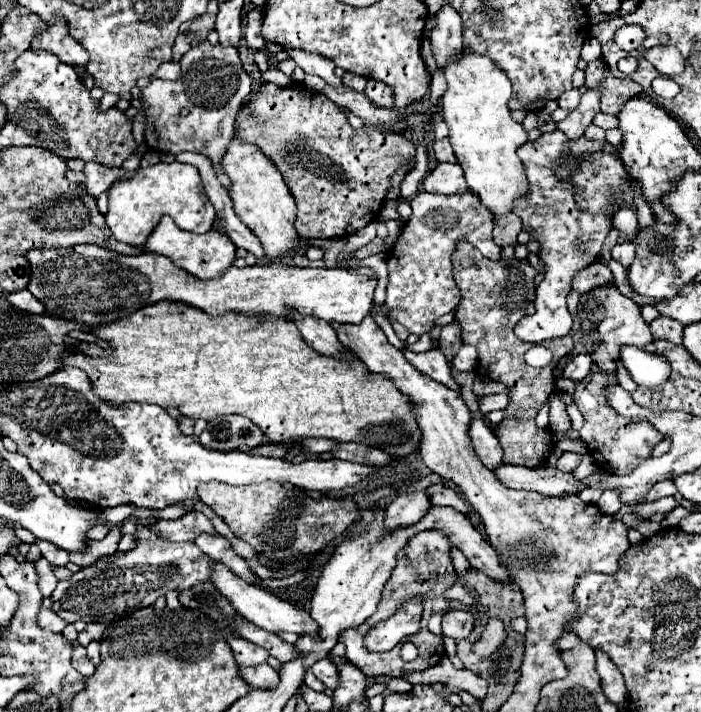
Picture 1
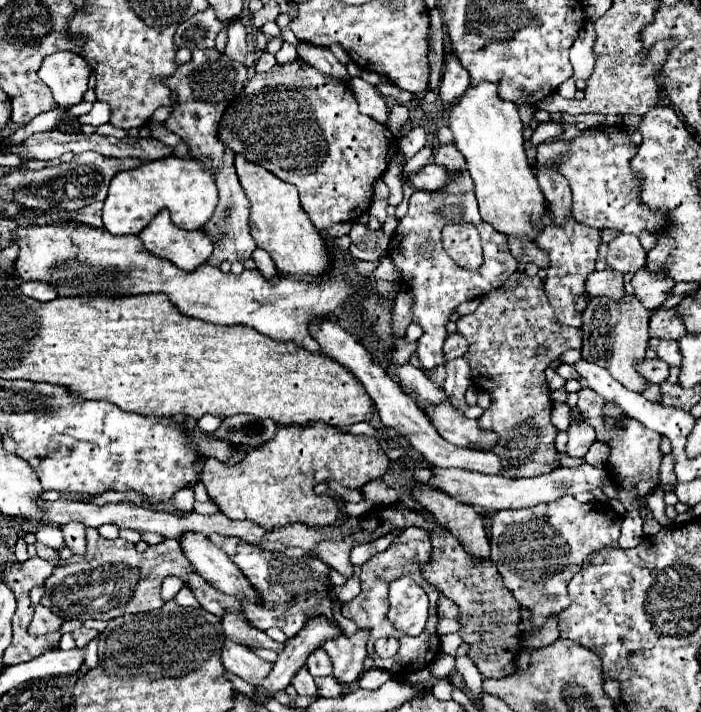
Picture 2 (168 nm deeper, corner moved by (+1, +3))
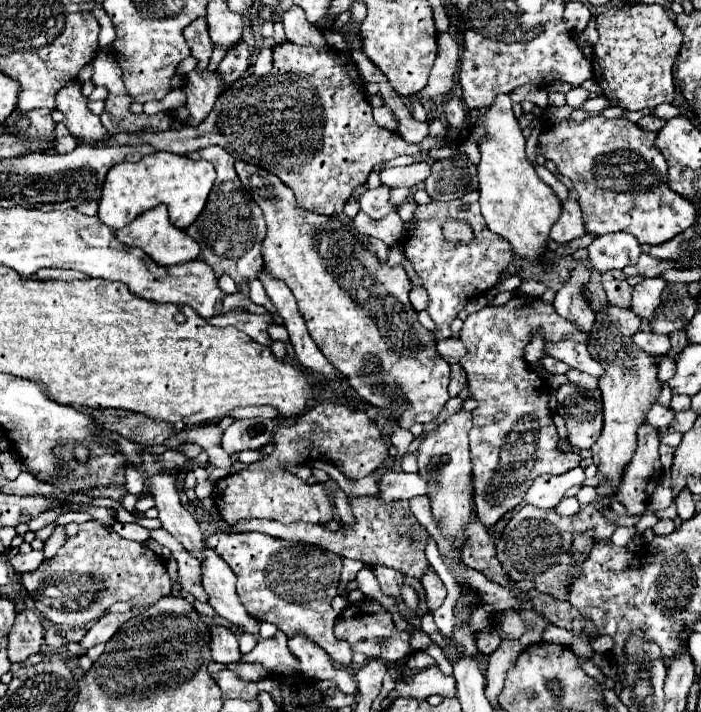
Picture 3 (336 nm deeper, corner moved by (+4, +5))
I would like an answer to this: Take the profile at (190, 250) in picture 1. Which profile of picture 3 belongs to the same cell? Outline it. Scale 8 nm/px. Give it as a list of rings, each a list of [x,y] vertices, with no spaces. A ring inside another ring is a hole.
[[[157,205],[155,209],[149,209],[145,213],[141,213],[139,217],[135,217],[129,225],[125,225],[123,229],[113,231],[115,237],[127,245],[127,247],[139,247],[143,249],[155,263],[159,265],[179,265],[179,263],[189,263],[197,257],[197,253],[201,251],[201,247],[197,245],[197,241],[193,241],[191,237],[185,237],[185,231],[173,227],[167,219],[167,209],[165,205]]]

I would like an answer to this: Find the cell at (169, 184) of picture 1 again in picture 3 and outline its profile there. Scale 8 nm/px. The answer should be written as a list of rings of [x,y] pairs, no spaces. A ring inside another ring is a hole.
[[[153,153],[145,155],[137,163],[119,163],[109,169],[99,199],[97,217],[111,229],[129,225],[137,215],[165,203],[169,209],[169,221],[177,229],[187,229],[207,203],[209,191],[215,181],[215,169],[209,161],[193,161],[187,155],[175,153]]]

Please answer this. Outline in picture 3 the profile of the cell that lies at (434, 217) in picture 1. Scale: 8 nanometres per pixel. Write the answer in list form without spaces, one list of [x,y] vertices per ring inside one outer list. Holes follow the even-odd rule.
[[[471,191],[463,195],[461,199],[455,199],[451,203],[429,203],[429,205],[417,205],[415,217],[419,219],[415,223],[415,229],[409,233],[409,239],[405,241],[405,257],[413,263],[417,275],[423,281],[423,287],[429,293],[429,307],[427,313],[437,323],[439,331],[435,333],[437,339],[451,337],[451,321],[457,317],[457,313],[467,305],[471,297],[483,295],[487,289],[491,289],[499,275],[505,271],[505,267],[513,261],[511,245],[491,233],[485,225],[485,219],[479,211],[479,193]],[[447,219],[461,219],[471,225],[473,241],[467,245],[453,245],[451,241],[443,239],[441,229]]]

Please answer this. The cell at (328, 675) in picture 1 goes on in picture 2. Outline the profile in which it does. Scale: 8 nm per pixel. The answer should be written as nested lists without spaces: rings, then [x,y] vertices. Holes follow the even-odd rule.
[[[318,649],[316,653],[312,653],[306,661],[306,667],[310,671],[312,677],[326,677],[332,675],[332,661],[328,657],[328,653],[324,649]]]

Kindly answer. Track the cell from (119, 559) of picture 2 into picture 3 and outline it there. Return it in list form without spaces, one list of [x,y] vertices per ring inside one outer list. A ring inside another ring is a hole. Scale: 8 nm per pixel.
[[[89,521],[79,525],[79,533],[75,537],[69,537],[65,545],[57,551],[57,555],[45,563],[41,563],[35,571],[23,573],[17,579],[31,599],[35,601],[37,611],[55,625],[69,625],[69,627],[85,627],[93,621],[97,621],[113,603],[117,601],[133,601],[133,609],[141,605],[153,605],[161,597],[167,597],[171,593],[171,579],[165,569],[165,561],[155,555],[151,549],[143,547],[141,543],[123,539],[115,531],[109,531],[99,521]]]

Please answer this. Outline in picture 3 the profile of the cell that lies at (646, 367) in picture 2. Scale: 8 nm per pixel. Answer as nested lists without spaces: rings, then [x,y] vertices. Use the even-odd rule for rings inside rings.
[[[661,357],[661,361],[659,361],[659,381],[661,383],[665,383],[665,381],[669,381],[673,375],[675,375],[675,359],[671,359],[671,357]]]

